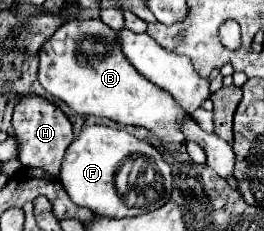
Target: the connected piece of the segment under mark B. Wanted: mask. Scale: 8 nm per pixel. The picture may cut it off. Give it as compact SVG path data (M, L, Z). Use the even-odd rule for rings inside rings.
M76 19L56 29L56 33L40 49L38 81L50 95L62 99L78 115L96 115L122 125L140 125L164 141L184 141L182 131L178 131L178 119L184 117L182 107L178 107L174 99L166 95L166 91L150 83L126 61L118 47L116 31L98 19ZM88 37L100 43L100 51L90 53L90 57L82 57L82 41Z

